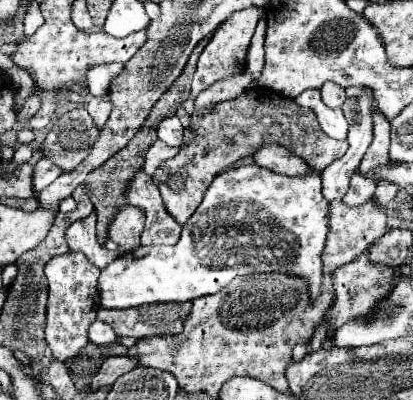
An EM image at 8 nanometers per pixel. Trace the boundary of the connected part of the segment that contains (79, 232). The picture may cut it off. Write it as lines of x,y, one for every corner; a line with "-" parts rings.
94,212
88,218
76,220
76,222
72,222
68,226
66,244
68,244
70,250
84,252
88,256
88,260
101,270
105,267
100,266
109,264
118,257
117,252
110,251
98,244
98,238
96,238
96,214

